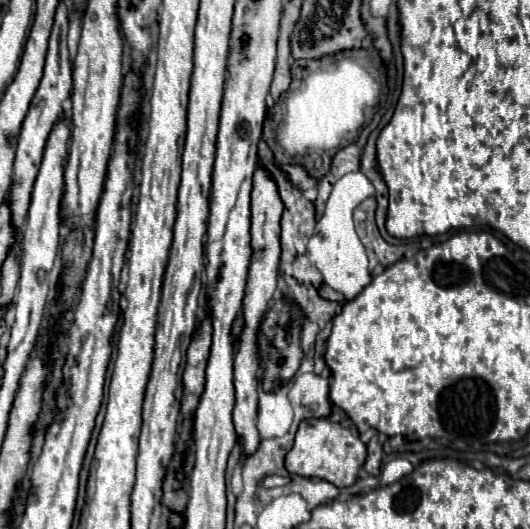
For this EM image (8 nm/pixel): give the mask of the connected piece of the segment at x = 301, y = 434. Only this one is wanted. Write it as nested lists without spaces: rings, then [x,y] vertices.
[[[309,419],[303,421],[297,429],[295,443],[291,451],[285,455],[285,469],[301,477],[325,479],[341,489],[355,483],[357,473],[365,463],[365,455],[365,443],[359,437],[355,437],[349,429],[341,427],[339,423],[331,423],[329,419]]]

